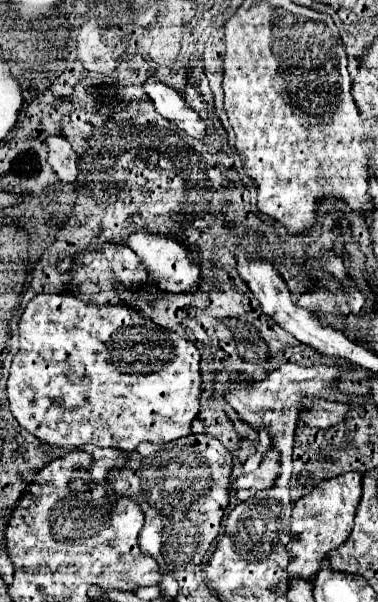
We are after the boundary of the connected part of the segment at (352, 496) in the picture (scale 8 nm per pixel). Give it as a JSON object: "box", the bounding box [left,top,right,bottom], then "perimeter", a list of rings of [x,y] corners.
{"box":[287,470,361,580],"perimeter":[[[351,470],[341,476],[319,482],[309,494],[295,502],[291,516],[291,540],[287,548],[289,576],[299,574],[301,578],[311,580],[311,576],[319,568],[321,556],[327,556],[331,548],[343,544],[349,538],[359,498],[361,498],[361,474],[357,470]]]}

